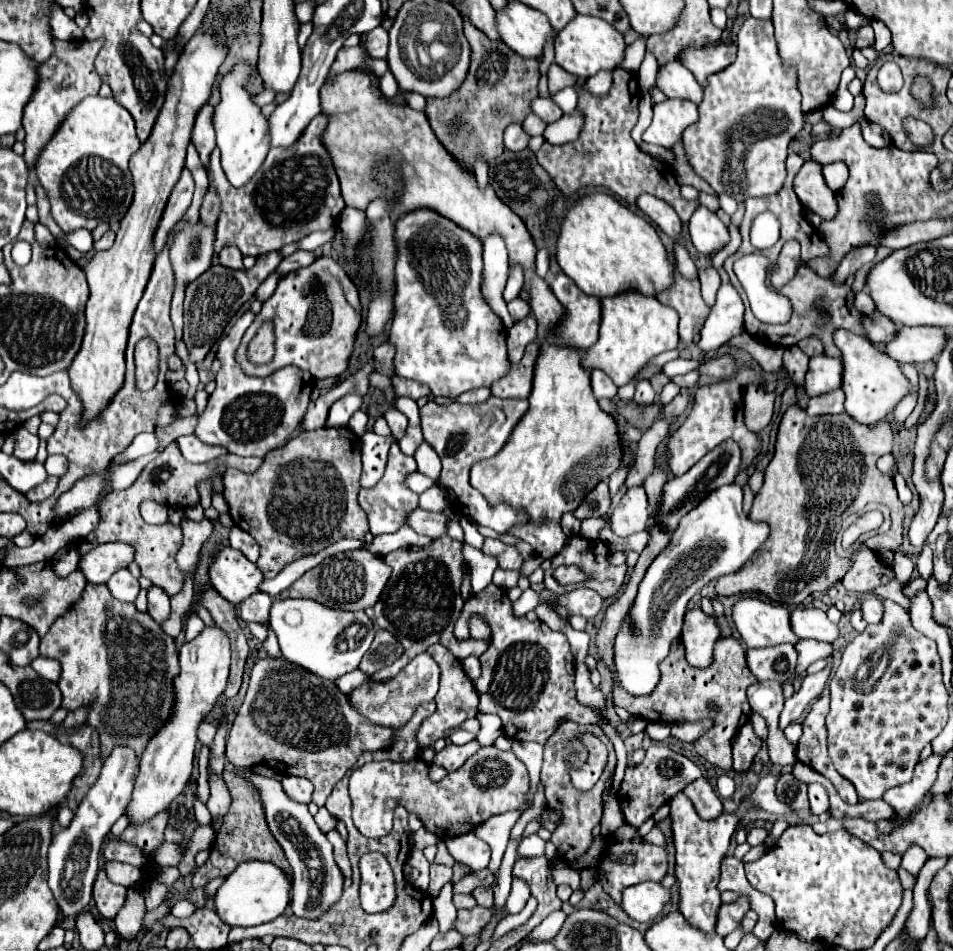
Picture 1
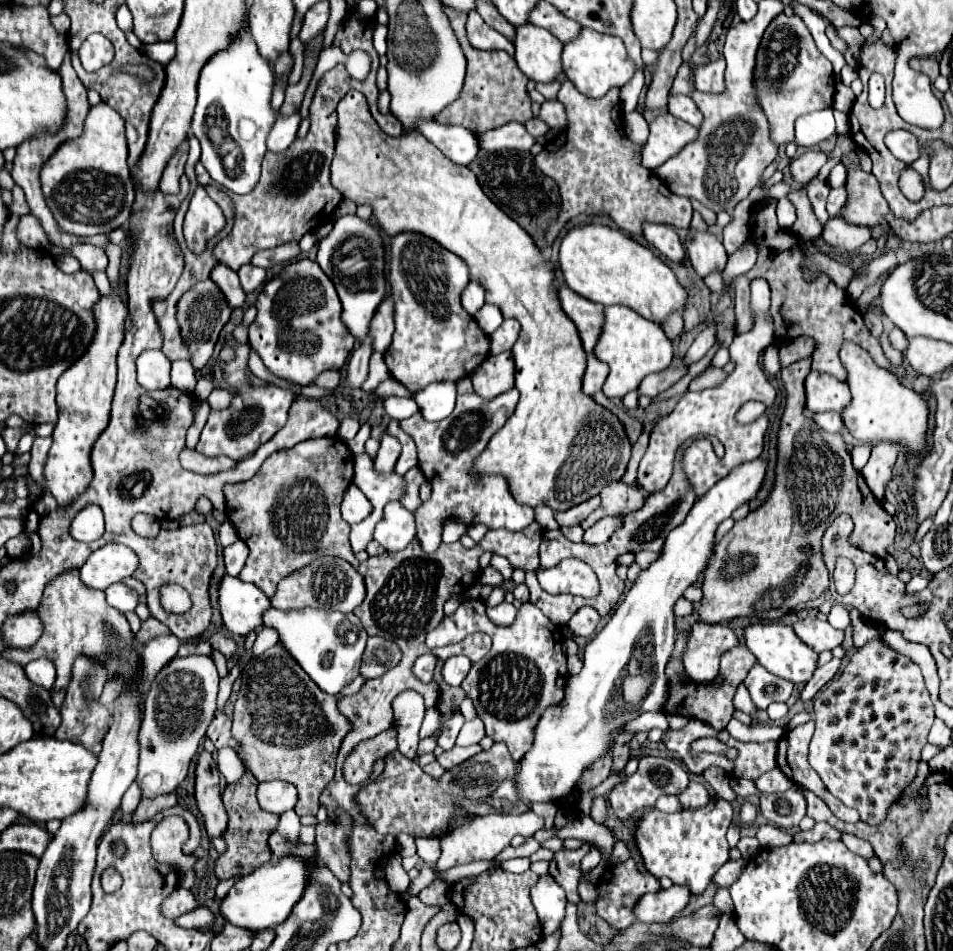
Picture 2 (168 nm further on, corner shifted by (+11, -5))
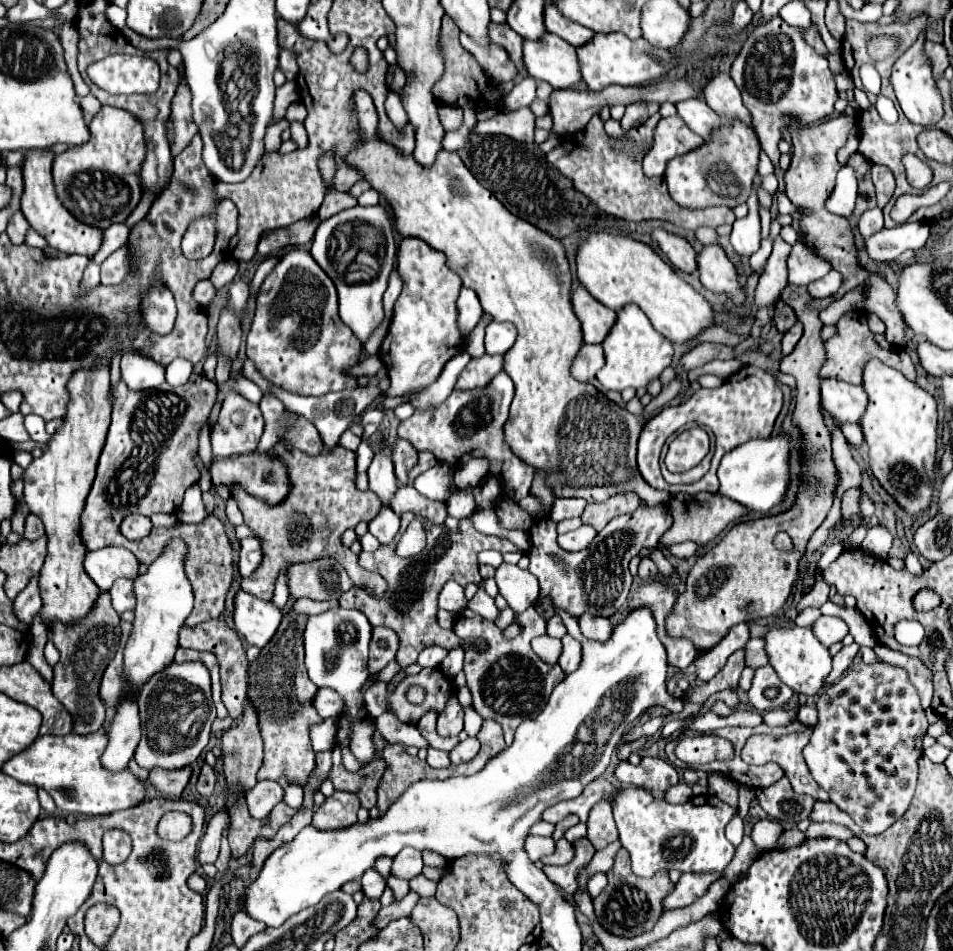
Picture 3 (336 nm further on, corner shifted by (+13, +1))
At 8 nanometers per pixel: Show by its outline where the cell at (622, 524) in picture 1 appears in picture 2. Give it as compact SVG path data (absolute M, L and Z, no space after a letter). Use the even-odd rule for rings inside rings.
M605 517L599 523L595 523L593 527L589 527L583 535L583 543L587 545L599 545L605 543L605 539L609 539L609 535L617 529L617 525L621 523L621 517Z

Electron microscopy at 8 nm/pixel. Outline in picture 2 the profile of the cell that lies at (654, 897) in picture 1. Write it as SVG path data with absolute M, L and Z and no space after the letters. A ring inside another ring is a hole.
M673 885L671 889L643 895L633 913L643 923L667 923L689 905L691 897L693 893L687 885Z

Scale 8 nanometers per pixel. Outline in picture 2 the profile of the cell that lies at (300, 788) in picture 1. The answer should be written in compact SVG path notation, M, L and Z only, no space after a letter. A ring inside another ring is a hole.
M265 781L259 783L257 801L263 811L285 813L297 803L297 789L287 781Z

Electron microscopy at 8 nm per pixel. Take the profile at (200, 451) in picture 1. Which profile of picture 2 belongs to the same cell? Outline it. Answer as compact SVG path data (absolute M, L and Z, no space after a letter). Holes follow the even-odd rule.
M185 449L181 453L181 465L193 473L199 475L213 475L213 473L221 473L227 469L233 469L237 463L229 457L205 457L197 451Z

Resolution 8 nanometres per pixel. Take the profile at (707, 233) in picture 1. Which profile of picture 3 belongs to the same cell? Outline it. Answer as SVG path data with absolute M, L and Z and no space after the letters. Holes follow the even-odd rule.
M705 245L697 253L697 271L701 283L713 293L725 293L735 303L743 303L745 295L737 279L737 271L721 245Z

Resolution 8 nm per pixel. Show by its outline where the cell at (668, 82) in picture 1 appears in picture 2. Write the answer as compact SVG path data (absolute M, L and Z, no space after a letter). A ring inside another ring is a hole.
M671 95L669 97L669 113L673 115L673 117L677 117L677 119L683 119L683 121L687 121L689 125L693 125L693 127L701 127L701 123L703 123L703 115L701 115L701 111L697 109L697 105L691 101L691 97L687 97L687 95Z

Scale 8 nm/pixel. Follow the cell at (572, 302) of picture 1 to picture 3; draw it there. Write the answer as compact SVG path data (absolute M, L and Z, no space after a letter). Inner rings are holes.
M581 285L571 295L571 305L577 315L577 319L583 325L583 341L587 345L601 343L609 329L613 327L617 313L603 303L599 303L595 297L591 297Z

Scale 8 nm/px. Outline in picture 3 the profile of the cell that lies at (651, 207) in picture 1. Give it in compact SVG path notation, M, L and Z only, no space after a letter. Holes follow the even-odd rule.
M655 229L651 233L651 237L659 243L659 249L667 255L667 259L681 271L685 273L693 273L697 269L697 253L693 251L693 247L679 235L669 233L665 229Z

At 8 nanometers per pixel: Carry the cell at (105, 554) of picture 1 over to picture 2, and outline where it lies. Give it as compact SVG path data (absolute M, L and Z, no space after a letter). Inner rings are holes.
M105 545L89 555L79 569L85 585L105 591L111 583L119 583L131 577L139 567L137 555L125 545Z

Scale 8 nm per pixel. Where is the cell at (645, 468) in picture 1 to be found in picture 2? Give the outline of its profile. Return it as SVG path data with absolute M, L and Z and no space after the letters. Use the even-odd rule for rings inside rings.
M611 483L601 491L601 505L581 523L583 529L595 525L603 517L615 517L615 515L627 515L643 507L645 495L641 493L639 487L627 485L627 483Z

